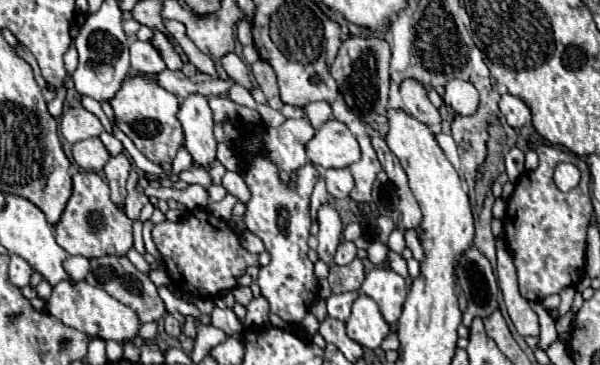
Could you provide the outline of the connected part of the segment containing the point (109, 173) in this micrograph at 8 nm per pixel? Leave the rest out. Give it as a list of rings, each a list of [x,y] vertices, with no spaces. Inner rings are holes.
[[[119,153],[115,157],[109,159],[109,163],[105,165],[105,177],[107,177],[107,183],[111,187],[111,199],[115,205],[121,205],[123,207],[123,201],[125,201],[125,181],[127,181],[127,175],[131,171],[131,161],[125,153]]]

